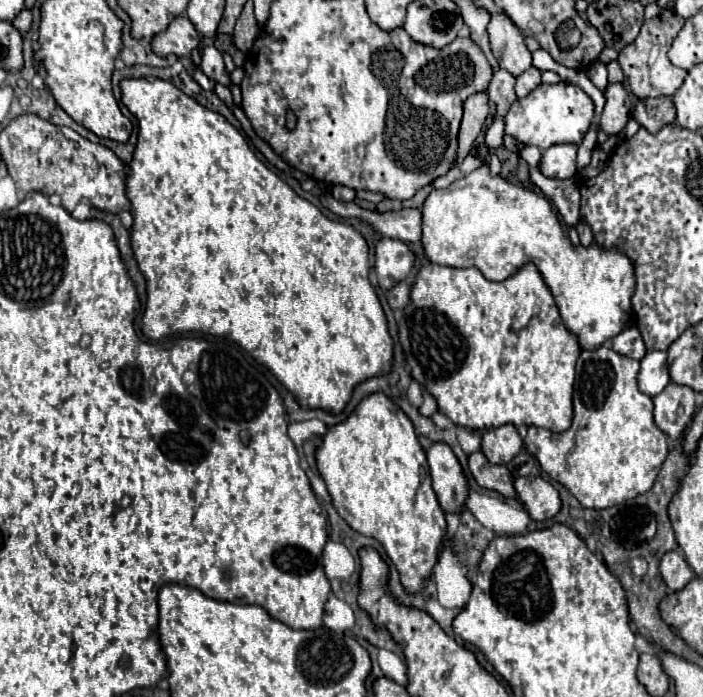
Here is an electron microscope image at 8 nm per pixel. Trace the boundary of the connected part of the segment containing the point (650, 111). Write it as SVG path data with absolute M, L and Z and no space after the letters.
M658 96L658 98L640 98L634 106L632 118L650 132L658 132L658 128L672 124L676 118L672 98Z

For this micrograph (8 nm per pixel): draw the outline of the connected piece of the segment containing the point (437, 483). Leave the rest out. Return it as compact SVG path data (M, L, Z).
M434 442L426 450L426 458L430 466L432 488L438 496L440 506L448 512L460 514L466 502L466 478L454 452L448 444Z

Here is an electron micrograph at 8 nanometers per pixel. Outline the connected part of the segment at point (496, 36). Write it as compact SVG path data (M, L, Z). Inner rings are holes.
M490 12L488 36L498 64L512 76L520 76L532 66L532 54L524 42L526 36L506 14Z

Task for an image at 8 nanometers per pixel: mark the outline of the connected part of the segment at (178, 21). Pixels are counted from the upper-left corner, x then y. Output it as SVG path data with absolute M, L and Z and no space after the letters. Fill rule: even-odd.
M176 16L166 30L158 32L152 38L152 50L158 56L176 54L178 58L188 58L190 52L198 46L200 38L196 28L186 16Z

